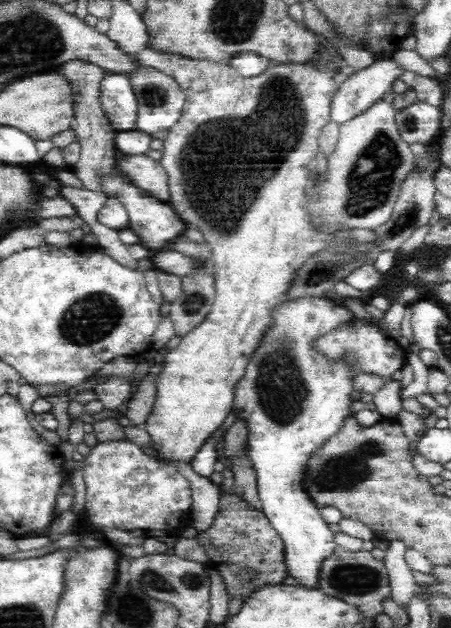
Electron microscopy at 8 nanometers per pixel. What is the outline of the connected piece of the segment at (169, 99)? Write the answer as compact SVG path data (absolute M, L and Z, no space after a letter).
M133 65L126 70L125 75L131 83L137 101L137 130L153 134L163 128L168 129L177 122L183 110L186 96L174 76L161 72L158 68L143 65Z

